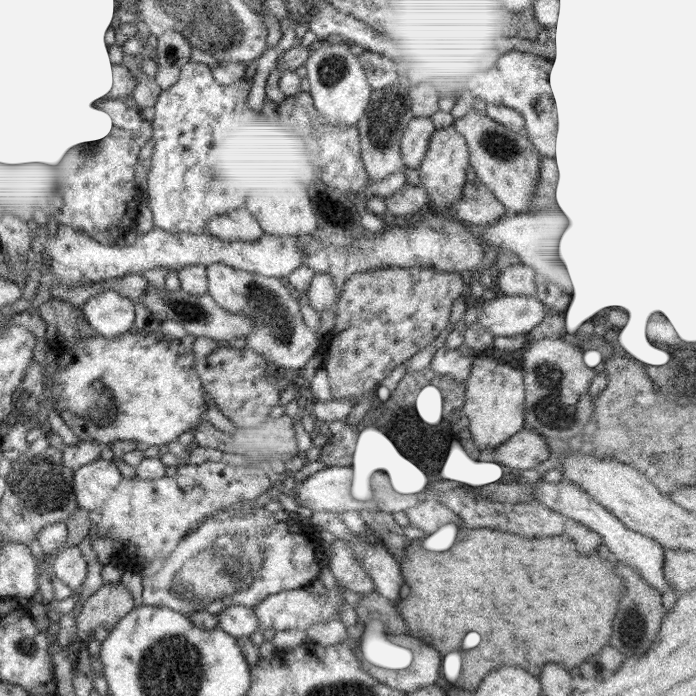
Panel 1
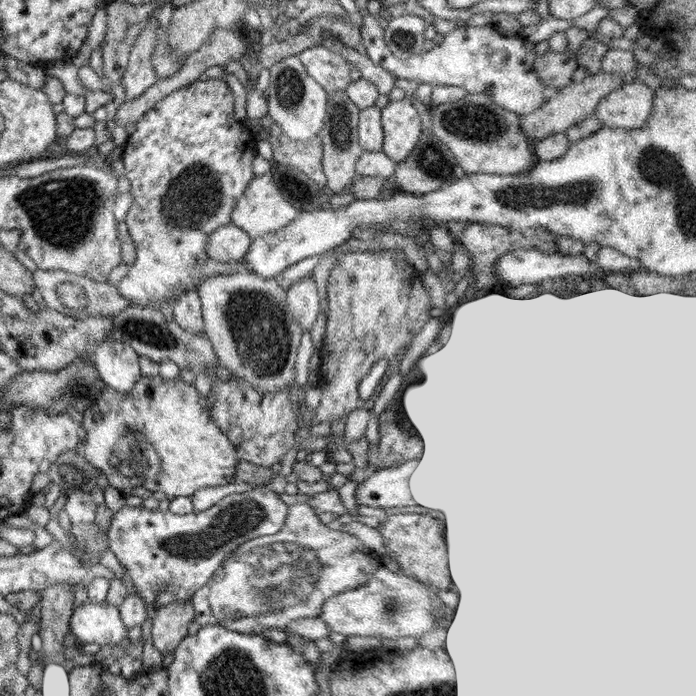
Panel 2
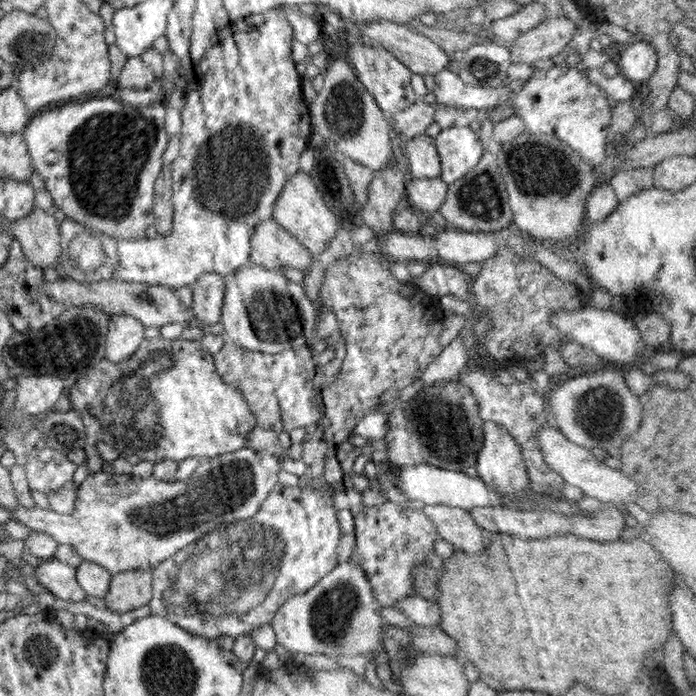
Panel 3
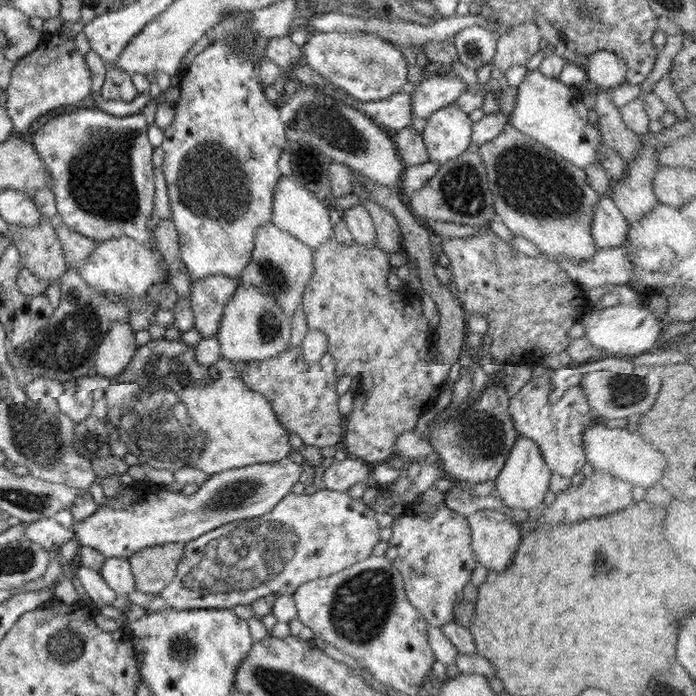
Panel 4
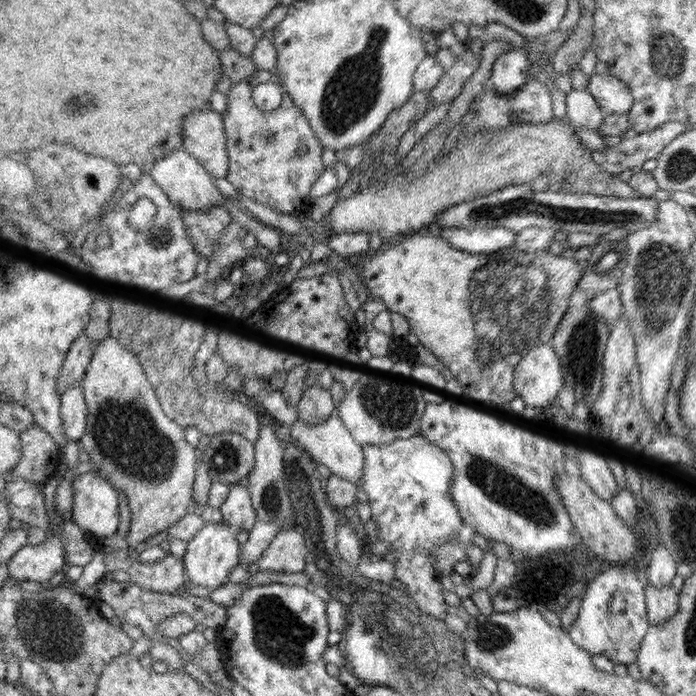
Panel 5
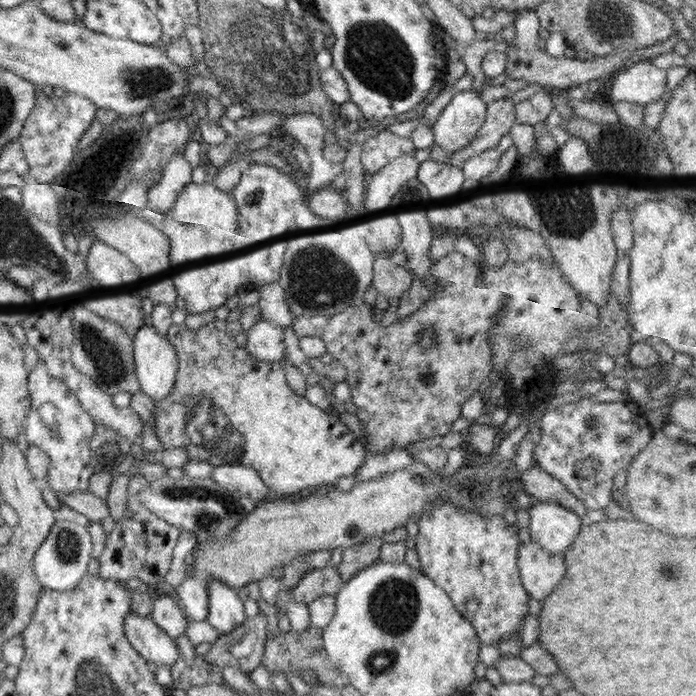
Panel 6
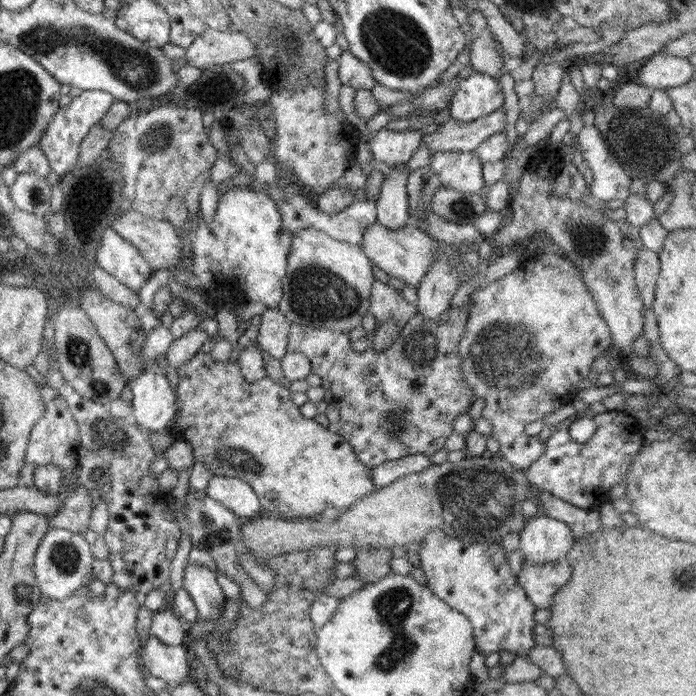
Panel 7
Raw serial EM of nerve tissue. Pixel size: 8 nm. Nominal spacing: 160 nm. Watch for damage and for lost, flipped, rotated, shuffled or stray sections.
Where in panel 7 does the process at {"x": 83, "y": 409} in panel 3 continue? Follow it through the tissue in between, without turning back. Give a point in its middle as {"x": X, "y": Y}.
{"x": 246, "y": 430}

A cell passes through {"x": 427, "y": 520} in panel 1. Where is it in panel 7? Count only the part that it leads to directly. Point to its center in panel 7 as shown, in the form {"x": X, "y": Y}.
{"x": 540, "y": 582}

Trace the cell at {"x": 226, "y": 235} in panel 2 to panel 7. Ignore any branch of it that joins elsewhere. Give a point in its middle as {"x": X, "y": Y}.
{"x": 329, "y": 284}

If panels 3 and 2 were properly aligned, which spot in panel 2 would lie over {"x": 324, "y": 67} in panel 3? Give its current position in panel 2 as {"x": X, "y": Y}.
{"x": 271, "y": 82}

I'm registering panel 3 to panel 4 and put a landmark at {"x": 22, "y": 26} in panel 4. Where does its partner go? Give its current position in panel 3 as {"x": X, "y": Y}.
{"x": 40, "y": 27}

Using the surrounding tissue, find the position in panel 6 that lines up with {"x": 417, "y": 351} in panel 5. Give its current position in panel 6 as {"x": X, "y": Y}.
{"x": 274, "y": 364}

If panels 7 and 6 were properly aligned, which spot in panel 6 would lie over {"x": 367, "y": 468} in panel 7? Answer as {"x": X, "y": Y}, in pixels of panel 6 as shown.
{"x": 379, "y": 458}

